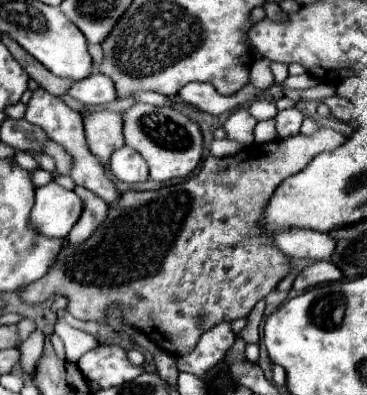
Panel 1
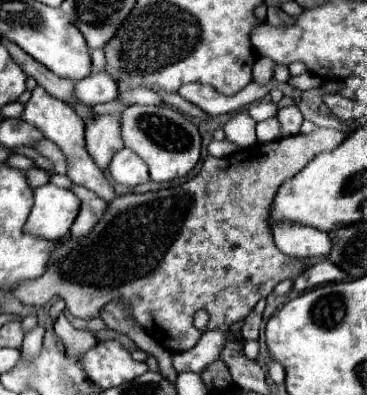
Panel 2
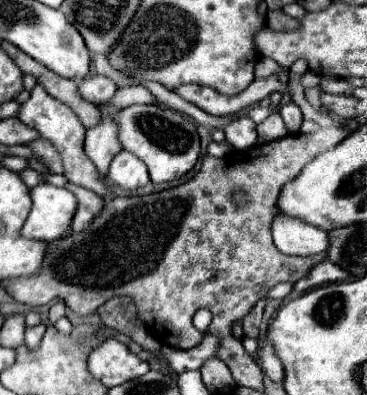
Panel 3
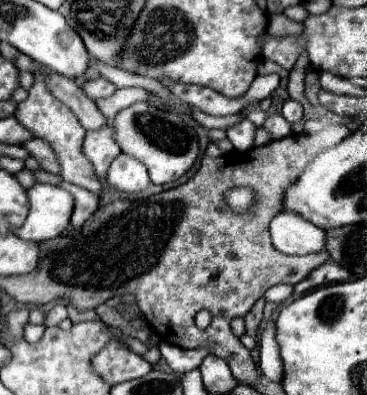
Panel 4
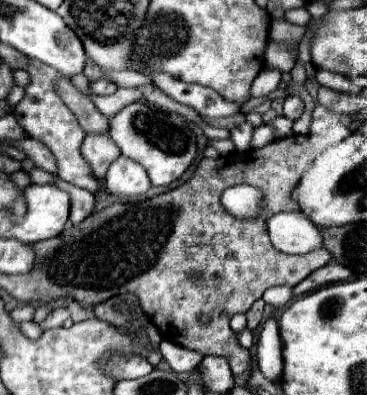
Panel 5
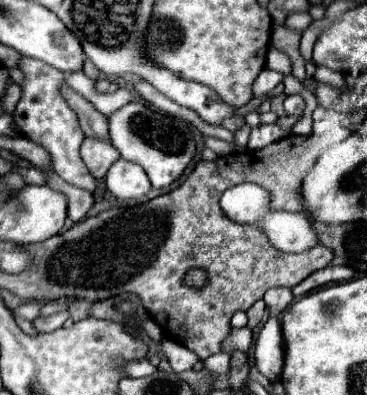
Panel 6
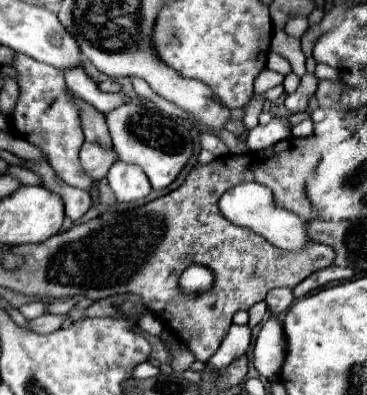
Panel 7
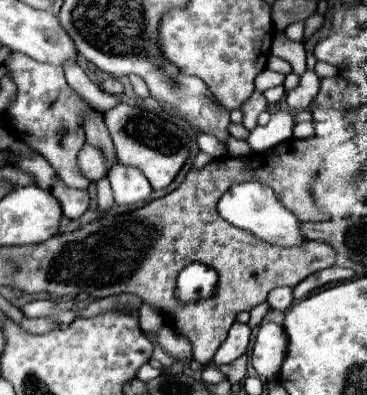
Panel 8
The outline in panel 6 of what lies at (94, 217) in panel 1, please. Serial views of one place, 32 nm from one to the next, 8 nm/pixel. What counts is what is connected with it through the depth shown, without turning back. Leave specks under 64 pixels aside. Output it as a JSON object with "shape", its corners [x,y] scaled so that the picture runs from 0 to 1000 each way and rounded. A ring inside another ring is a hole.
{"shape":[[[131,435],[131,461],[125,466],[185,496],[185,547],[202,567],[218,562],[223,552],[234,552],[234,542],[256,522],[256,496],[240,481],[207,476],[196,466],[163,456],[163,446],[153,446],[153,435]]]}

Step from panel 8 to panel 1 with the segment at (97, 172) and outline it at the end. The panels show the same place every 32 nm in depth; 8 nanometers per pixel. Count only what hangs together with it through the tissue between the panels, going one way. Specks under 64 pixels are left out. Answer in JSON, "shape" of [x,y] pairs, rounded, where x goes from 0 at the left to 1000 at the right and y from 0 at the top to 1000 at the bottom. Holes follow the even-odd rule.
{"shape":[[[267,278],[267,284],[229,284],[223,304],[251,390],[278,415],[289,415],[300,405],[300,390],[316,375],[338,370],[338,339],[332,339],[338,294],[305,278]]]}

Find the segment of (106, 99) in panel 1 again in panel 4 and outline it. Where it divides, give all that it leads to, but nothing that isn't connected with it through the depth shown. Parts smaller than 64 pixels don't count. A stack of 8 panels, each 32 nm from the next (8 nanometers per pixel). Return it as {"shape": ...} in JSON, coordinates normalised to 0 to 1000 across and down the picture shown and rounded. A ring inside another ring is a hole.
{"shape":[[[278,192],[262,197],[262,203],[234,203],[234,208],[223,213],[223,233],[229,233],[245,253],[294,248],[294,243],[311,238],[311,228],[316,228],[316,218],[311,218],[300,203],[278,197]]]}

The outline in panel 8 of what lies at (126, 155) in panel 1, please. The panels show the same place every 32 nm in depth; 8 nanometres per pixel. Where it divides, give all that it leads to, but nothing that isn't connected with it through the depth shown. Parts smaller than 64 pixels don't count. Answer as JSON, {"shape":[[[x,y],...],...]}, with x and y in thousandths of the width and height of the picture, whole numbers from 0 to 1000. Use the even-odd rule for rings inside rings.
{"shape":[[[316,410],[294,435],[294,456],[316,516],[365,516],[403,501],[414,486],[403,451],[392,451],[392,441],[365,420],[338,420]]]}

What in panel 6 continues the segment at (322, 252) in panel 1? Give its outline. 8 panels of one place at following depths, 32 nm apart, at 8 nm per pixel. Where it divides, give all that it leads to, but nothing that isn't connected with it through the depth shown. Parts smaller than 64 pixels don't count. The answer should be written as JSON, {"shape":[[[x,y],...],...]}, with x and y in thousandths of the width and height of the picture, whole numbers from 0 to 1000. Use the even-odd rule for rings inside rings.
{"shape":[[[649,466],[621,476],[605,501],[599,501],[599,522],[616,537],[616,547],[627,547],[632,557],[654,562],[654,567],[692,567],[703,577],[714,577],[714,587],[730,597],[730,608],[741,613],[747,628],[768,633],[768,638],[790,638],[790,643],[817,643],[834,638],[845,628],[856,628],[861,618],[872,618],[861,582],[850,577],[850,562],[834,542],[817,537],[774,537],[774,532],[736,532],[730,527],[730,486],[698,466]]]}

